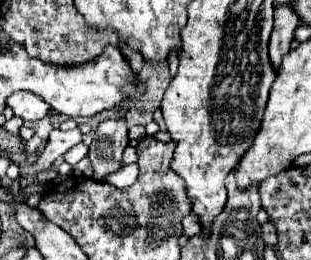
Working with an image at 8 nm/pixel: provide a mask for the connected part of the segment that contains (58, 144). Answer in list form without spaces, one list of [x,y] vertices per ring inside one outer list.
[[[52,129],[52,133],[50,133],[48,139],[50,139],[50,141],[48,141],[44,153],[38,157],[36,165],[34,165],[30,171],[26,171],[22,177],[32,177],[32,175],[38,175],[38,173],[50,169],[52,163],[54,163],[60,155],[64,155],[70,147],[74,147],[76,143],[82,141],[82,133],[80,133],[80,129],[72,129],[72,131]]]

